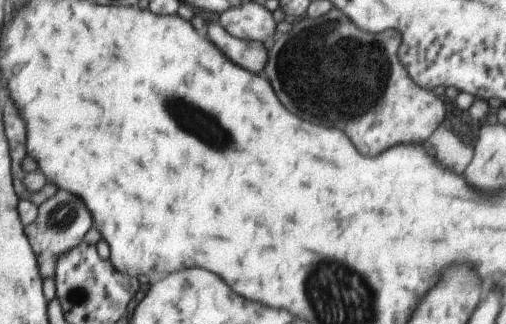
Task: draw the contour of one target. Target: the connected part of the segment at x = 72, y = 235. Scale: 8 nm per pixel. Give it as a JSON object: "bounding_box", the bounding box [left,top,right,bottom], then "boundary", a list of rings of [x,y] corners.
{"bounding_box":[27,191,93,280],"boundary":[[[58,191],[49,201],[39,206],[39,217],[33,225],[27,225],[27,233],[31,233],[31,241],[35,241],[35,249],[39,249],[39,261],[43,261],[43,279],[53,277],[55,280],[60,258],[81,245],[93,227],[93,214],[87,211],[85,203],[71,192]]]}

